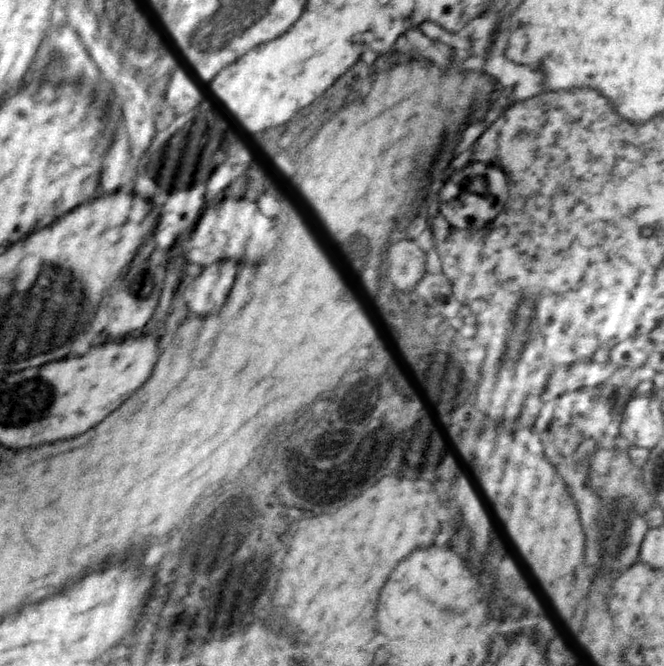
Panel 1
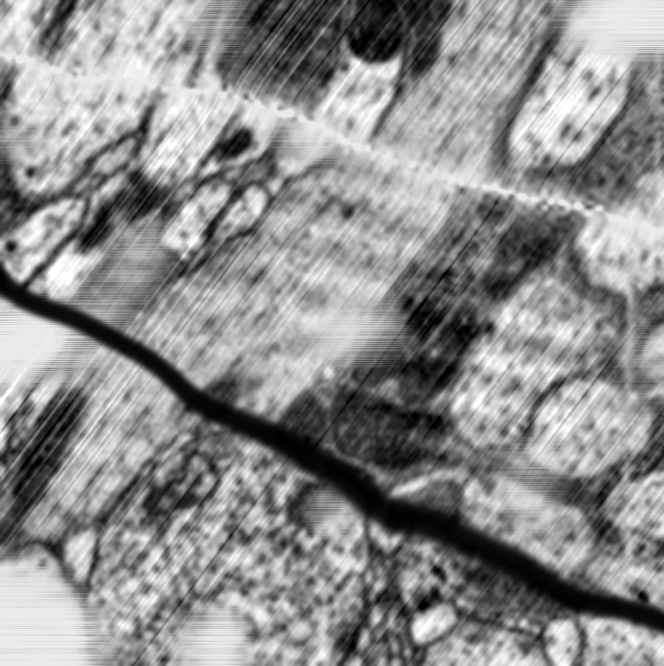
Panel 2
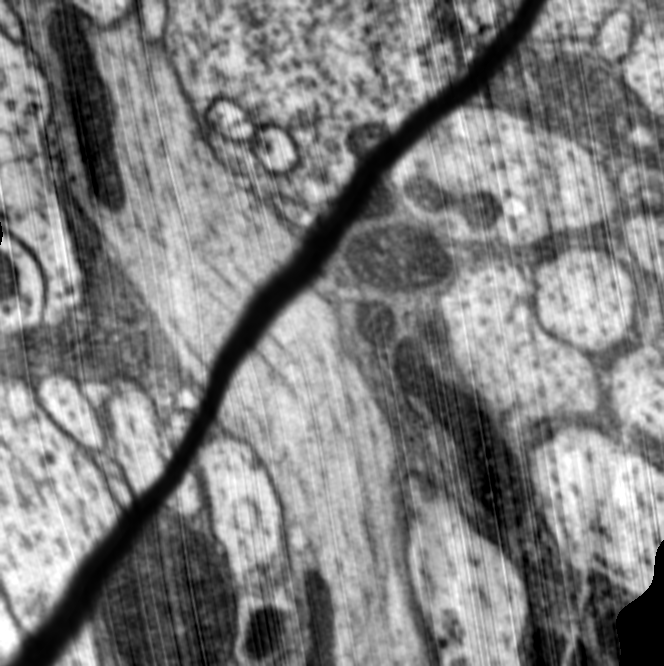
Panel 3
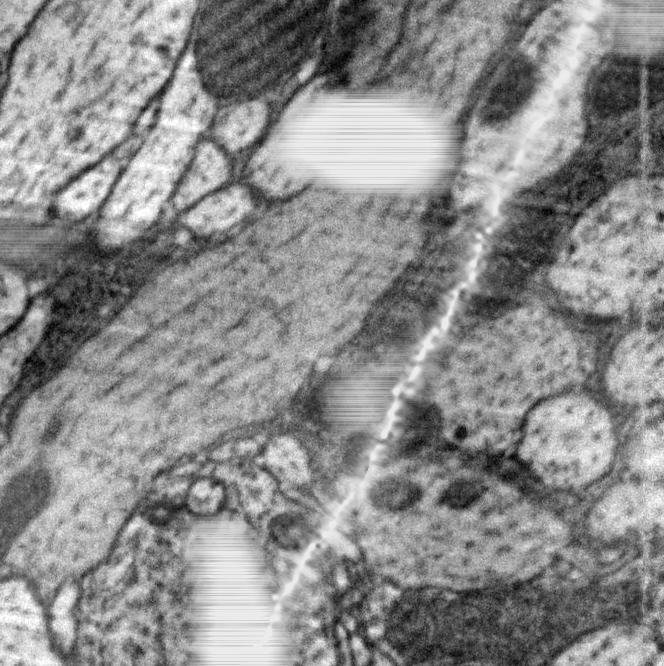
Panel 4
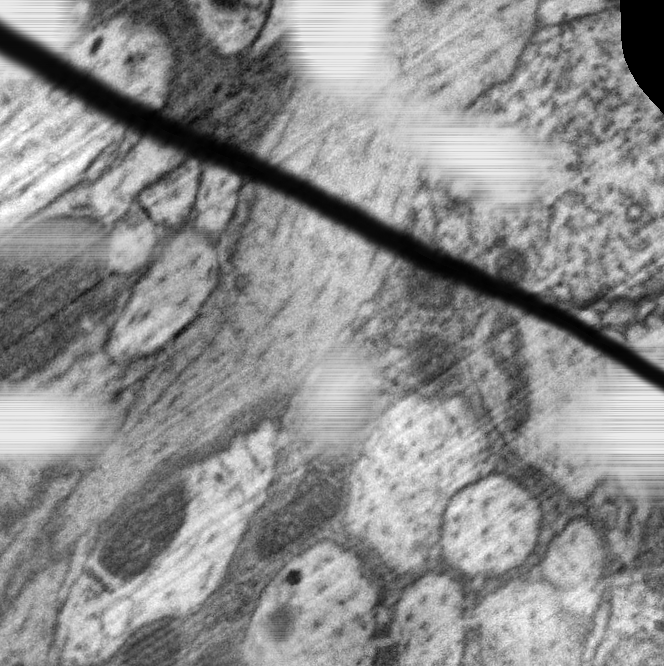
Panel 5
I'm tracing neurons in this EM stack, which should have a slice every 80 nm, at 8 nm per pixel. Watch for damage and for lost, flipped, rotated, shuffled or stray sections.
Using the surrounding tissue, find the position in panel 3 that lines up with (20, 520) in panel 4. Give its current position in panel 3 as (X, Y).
(83, 69)

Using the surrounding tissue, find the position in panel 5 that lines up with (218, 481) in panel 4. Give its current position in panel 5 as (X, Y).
(450, 209)

